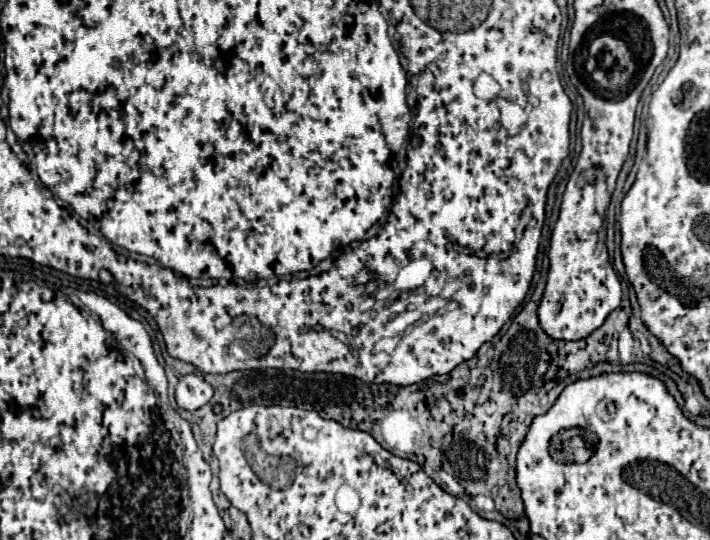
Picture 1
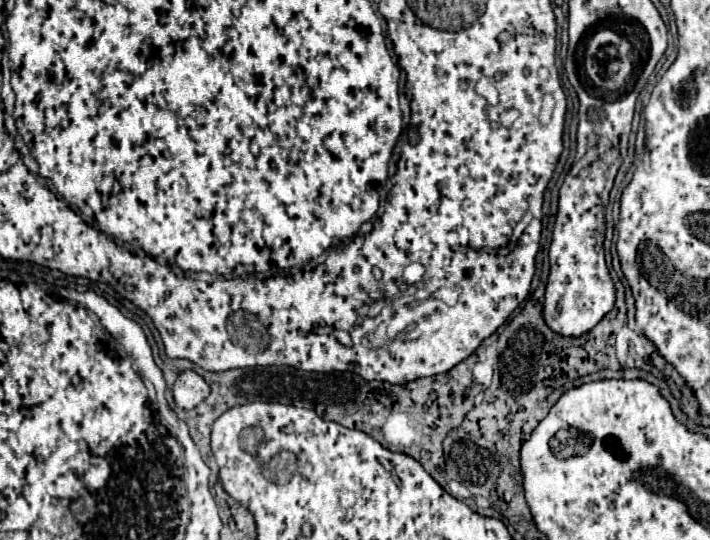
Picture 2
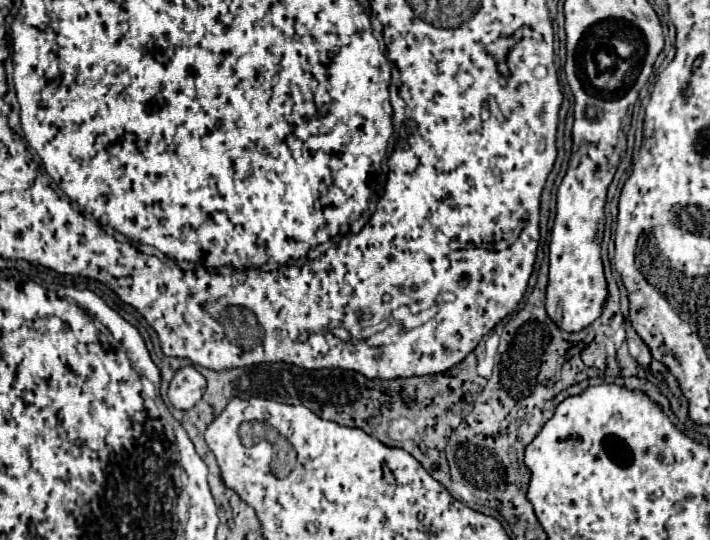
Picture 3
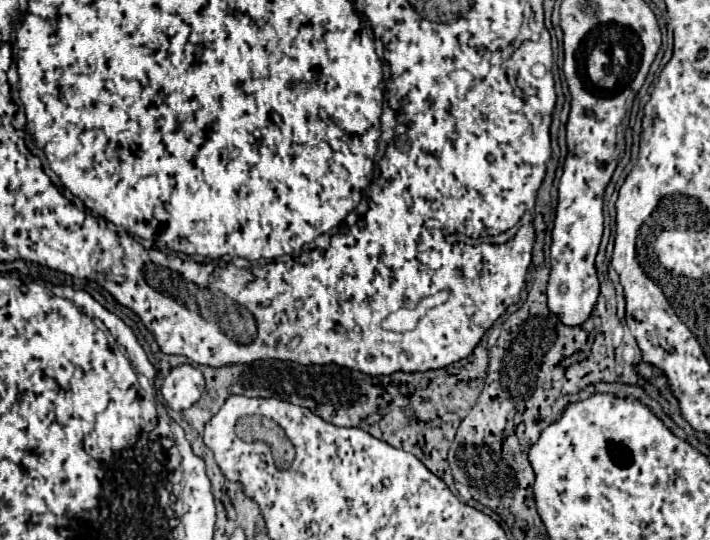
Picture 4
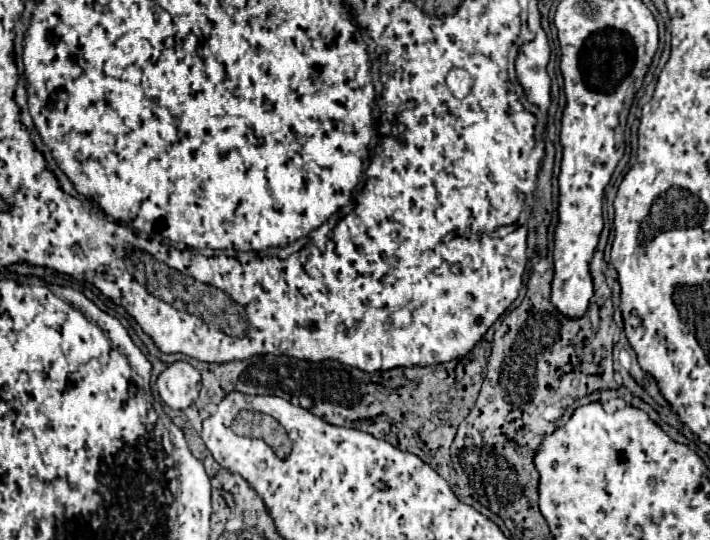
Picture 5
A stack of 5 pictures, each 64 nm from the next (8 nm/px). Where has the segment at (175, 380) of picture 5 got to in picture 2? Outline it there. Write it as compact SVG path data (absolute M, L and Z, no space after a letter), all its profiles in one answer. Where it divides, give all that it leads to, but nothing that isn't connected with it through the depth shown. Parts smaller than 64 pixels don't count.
M194 370L182 372L178 376L178 380L174 382L174 388L172 390L174 390L174 402L176 402L176 406L178 408L184 408L184 410L196 408L210 394L210 386Z

